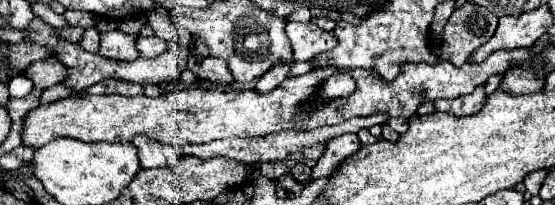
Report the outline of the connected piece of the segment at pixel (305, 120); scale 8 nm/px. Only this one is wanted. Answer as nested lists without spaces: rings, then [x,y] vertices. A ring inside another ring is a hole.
[[[519,48],[519,50],[511,50],[511,54],[507,50],[499,50],[493,52],[485,62],[479,64],[469,64],[465,62],[461,68],[451,66],[451,62],[439,62],[435,66],[429,64],[407,64],[403,66],[403,74],[399,74],[399,78],[395,82],[383,82],[377,74],[371,74],[369,70],[351,70],[351,76],[357,80],[357,90],[349,96],[349,98],[339,98],[327,104],[307,104],[313,102],[315,92],[319,88],[319,84],[335,74],[333,68],[317,68],[311,70],[303,76],[297,78],[285,78],[283,86],[275,88],[273,92],[261,94],[255,90],[245,90],[245,92],[223,92],[219,88],[213,90],[205,90],[205,88],[191,88],[191,90],[179,90],[173,94],[161,94],[159,98],[147,98],[147,96],[81,96],[81,98],[65,98],[65,100],[57,100],[51,104],[41,104],[35,110],[29,110],[25,120],[23,120],[23,146],[29,146],[33,150],[45,146],[49,140],[55,138],[77,138],[83,142],[133,142],[135,136],[143,134],[155,142],[161,144],[171,144],[171,146],[185,146],[185,144],[207,144],[213,140],[223,140],[223,138],[257,138],[257,136],[267,136],[271,132],[281,132],[281,130],[313,130],[313,128],[321,128],[321,126],[333,126],[339,124],[343,120],[349,120],[353,116],[371,116],[377,112],[387,112],[389,116],[405,116],[411,118],[417,108],[425,102],[435,102],[439,98],[457,98],[457,96],[465,96],[471,94],[473,88],[481,86],[487,82],[489,76],[493,74],[505,74],[511,66],[519,66],[523,62],[529,62],[535,54],[529,48]]]

